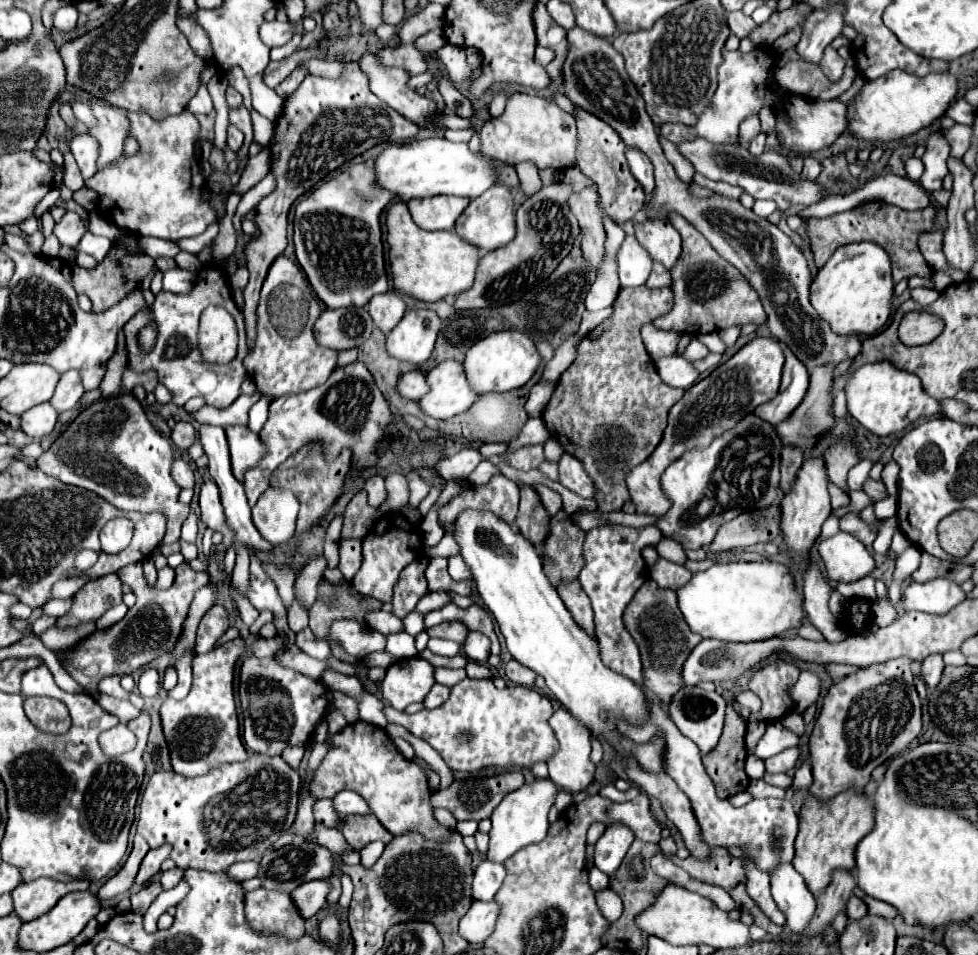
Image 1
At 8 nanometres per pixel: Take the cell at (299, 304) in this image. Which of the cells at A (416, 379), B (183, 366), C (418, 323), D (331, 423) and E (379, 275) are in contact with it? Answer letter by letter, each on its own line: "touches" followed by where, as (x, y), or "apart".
A: apart
B: touches (225, 407)
C: apart
D: touches (305, 391)
E: touches (310, 284)

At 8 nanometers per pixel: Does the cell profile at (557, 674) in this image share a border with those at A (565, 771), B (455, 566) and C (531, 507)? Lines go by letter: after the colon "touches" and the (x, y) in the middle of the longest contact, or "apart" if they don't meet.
A: touches (577, 720)
B: touches (466, 565)
C: touches (528, 539)

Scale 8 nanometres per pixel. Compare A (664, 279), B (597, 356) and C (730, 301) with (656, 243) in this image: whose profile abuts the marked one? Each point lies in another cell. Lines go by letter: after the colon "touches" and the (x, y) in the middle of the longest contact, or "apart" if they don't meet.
A: touches (662, 265)
B: apart
C: touches (681, 242)

